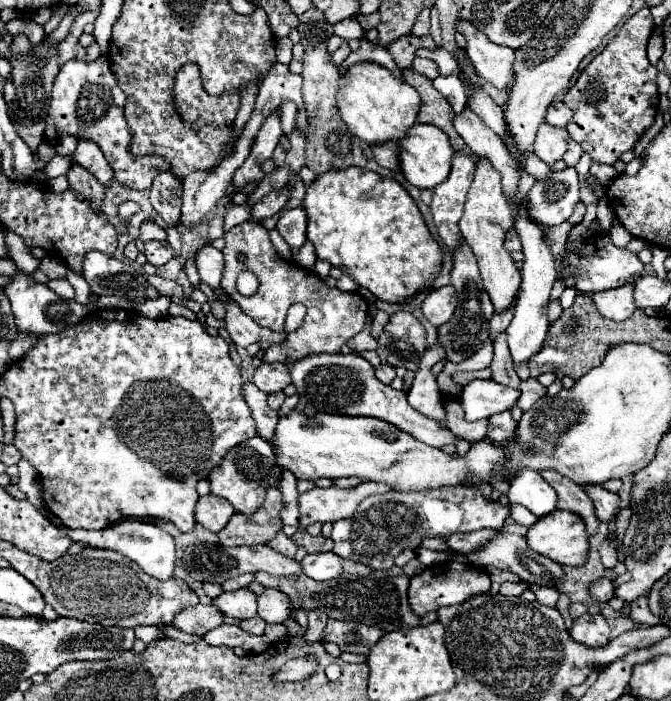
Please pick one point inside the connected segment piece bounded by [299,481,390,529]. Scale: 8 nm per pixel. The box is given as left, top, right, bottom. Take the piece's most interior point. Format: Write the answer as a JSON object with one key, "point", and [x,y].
{"point":[328,505]}

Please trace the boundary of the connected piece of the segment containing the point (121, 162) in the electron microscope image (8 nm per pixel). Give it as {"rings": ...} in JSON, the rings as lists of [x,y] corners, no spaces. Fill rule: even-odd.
{"rings":[[[105,55],[91,63],[71,59],[59,69],[59,75],[55,77],[45,137],[51,143],[59,141],[63,133],[93,139],[103,151],[105,159],[109,161],[115,177],[129,189],[145,191],[151,187],[153,179],[159,173],[171,171],[171,165],[165,161],[165,157],[159,157],[159,155],[143,155],[143,157],[131,155],[133,133],[125,121],[123,109],[125,109],[125,93],[117,85],[117,79],[111,73],[109,59]]]}

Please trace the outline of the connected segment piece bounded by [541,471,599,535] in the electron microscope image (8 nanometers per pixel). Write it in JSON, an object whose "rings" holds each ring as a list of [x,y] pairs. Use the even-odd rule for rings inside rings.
{"rings":[[[541,471],[541,477],[557,491],[557,499],[559,499],[557,509],[579,513],[587,525],[587,533],[593,535],[597,531],[599,519],[595,517],[593,503],[583,491],[583,487],[579,487],[575,481],[569,481],[565,475],[553,471]]]}

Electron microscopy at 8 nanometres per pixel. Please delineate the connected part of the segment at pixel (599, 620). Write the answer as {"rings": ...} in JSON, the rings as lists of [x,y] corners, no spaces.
{"rings":[[[585,613],[585,615],[577,617],[573,621],[573,627],[569,633],[577,643],[583,643],[583,645],[593,648],[607,645],[607,641],[611,639],[609,623],[601,613],[599,615]]]}

